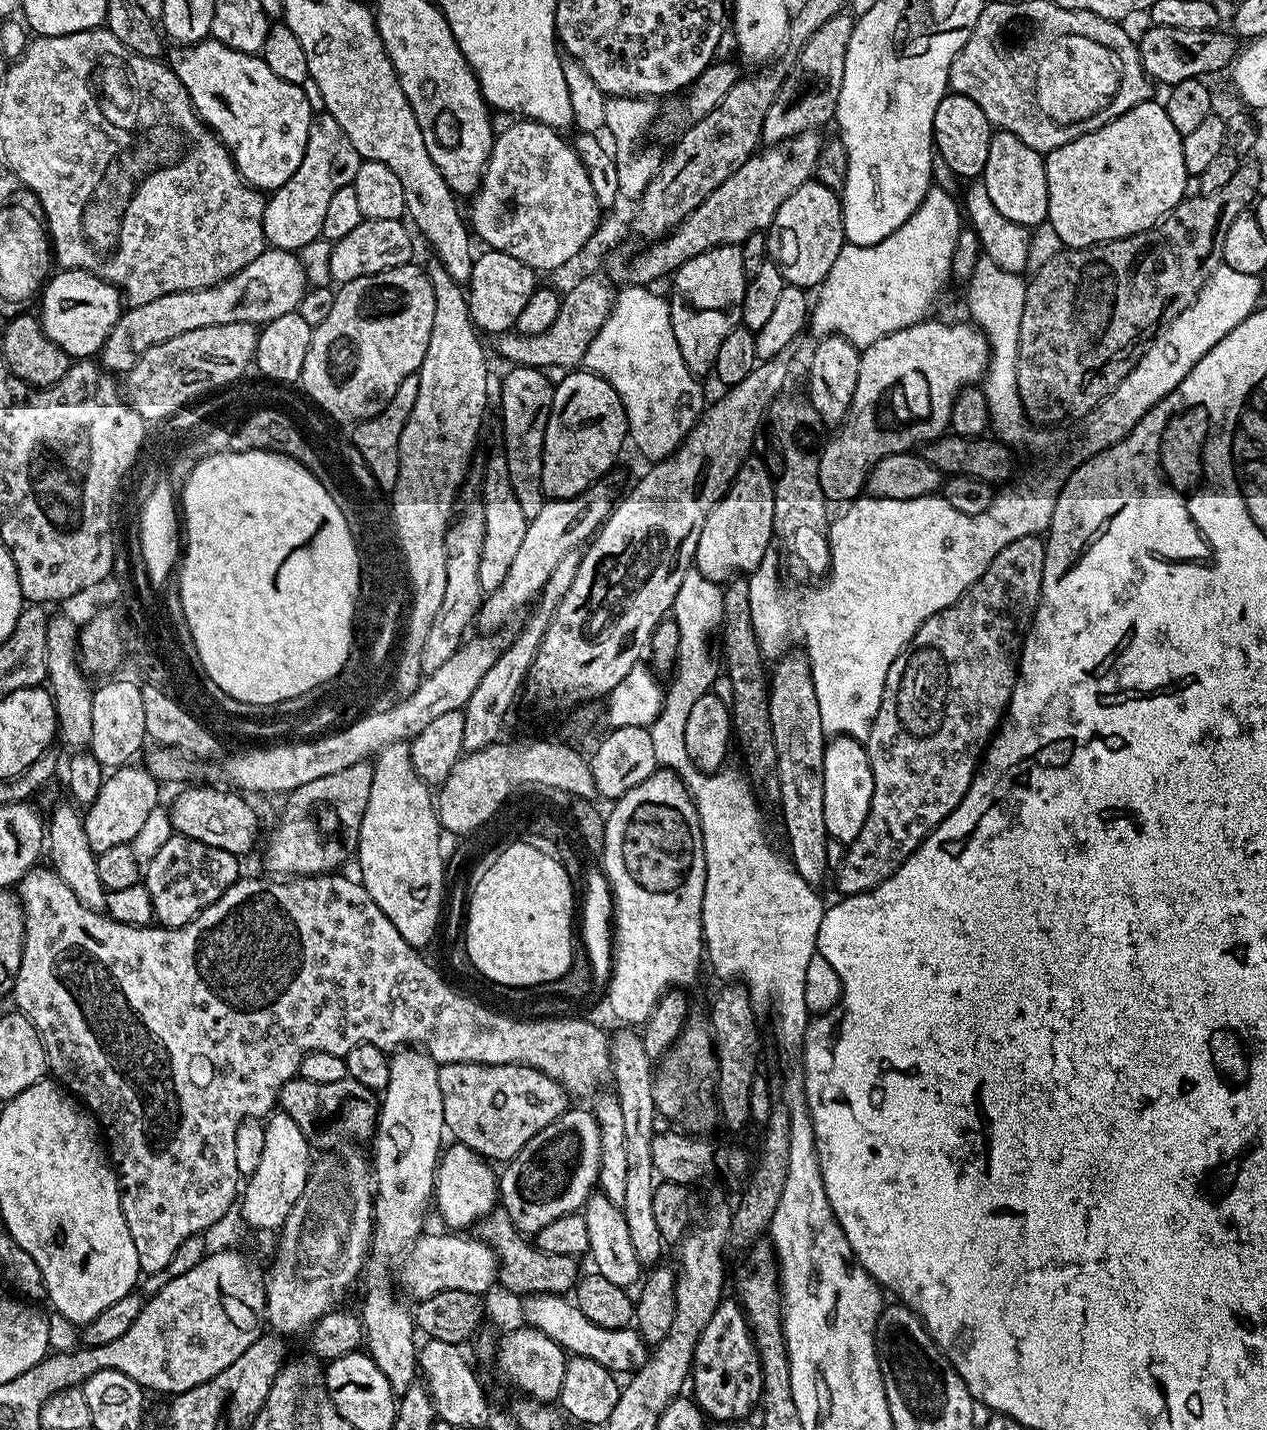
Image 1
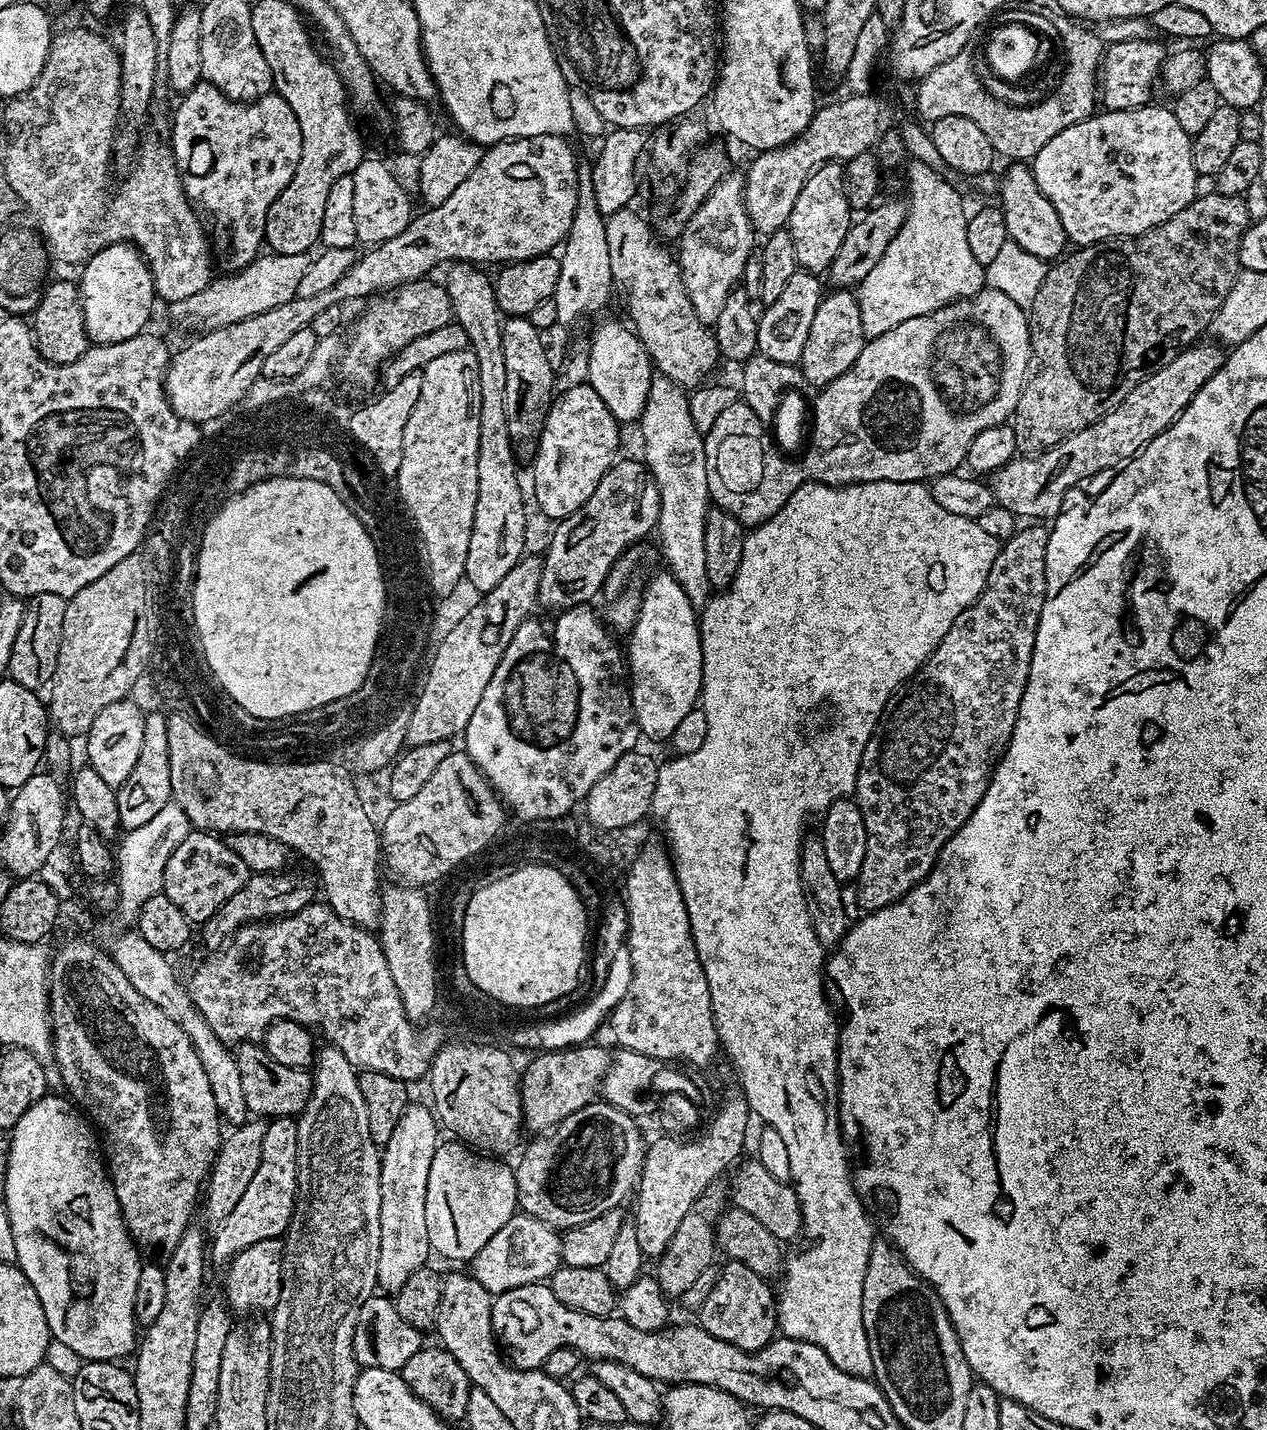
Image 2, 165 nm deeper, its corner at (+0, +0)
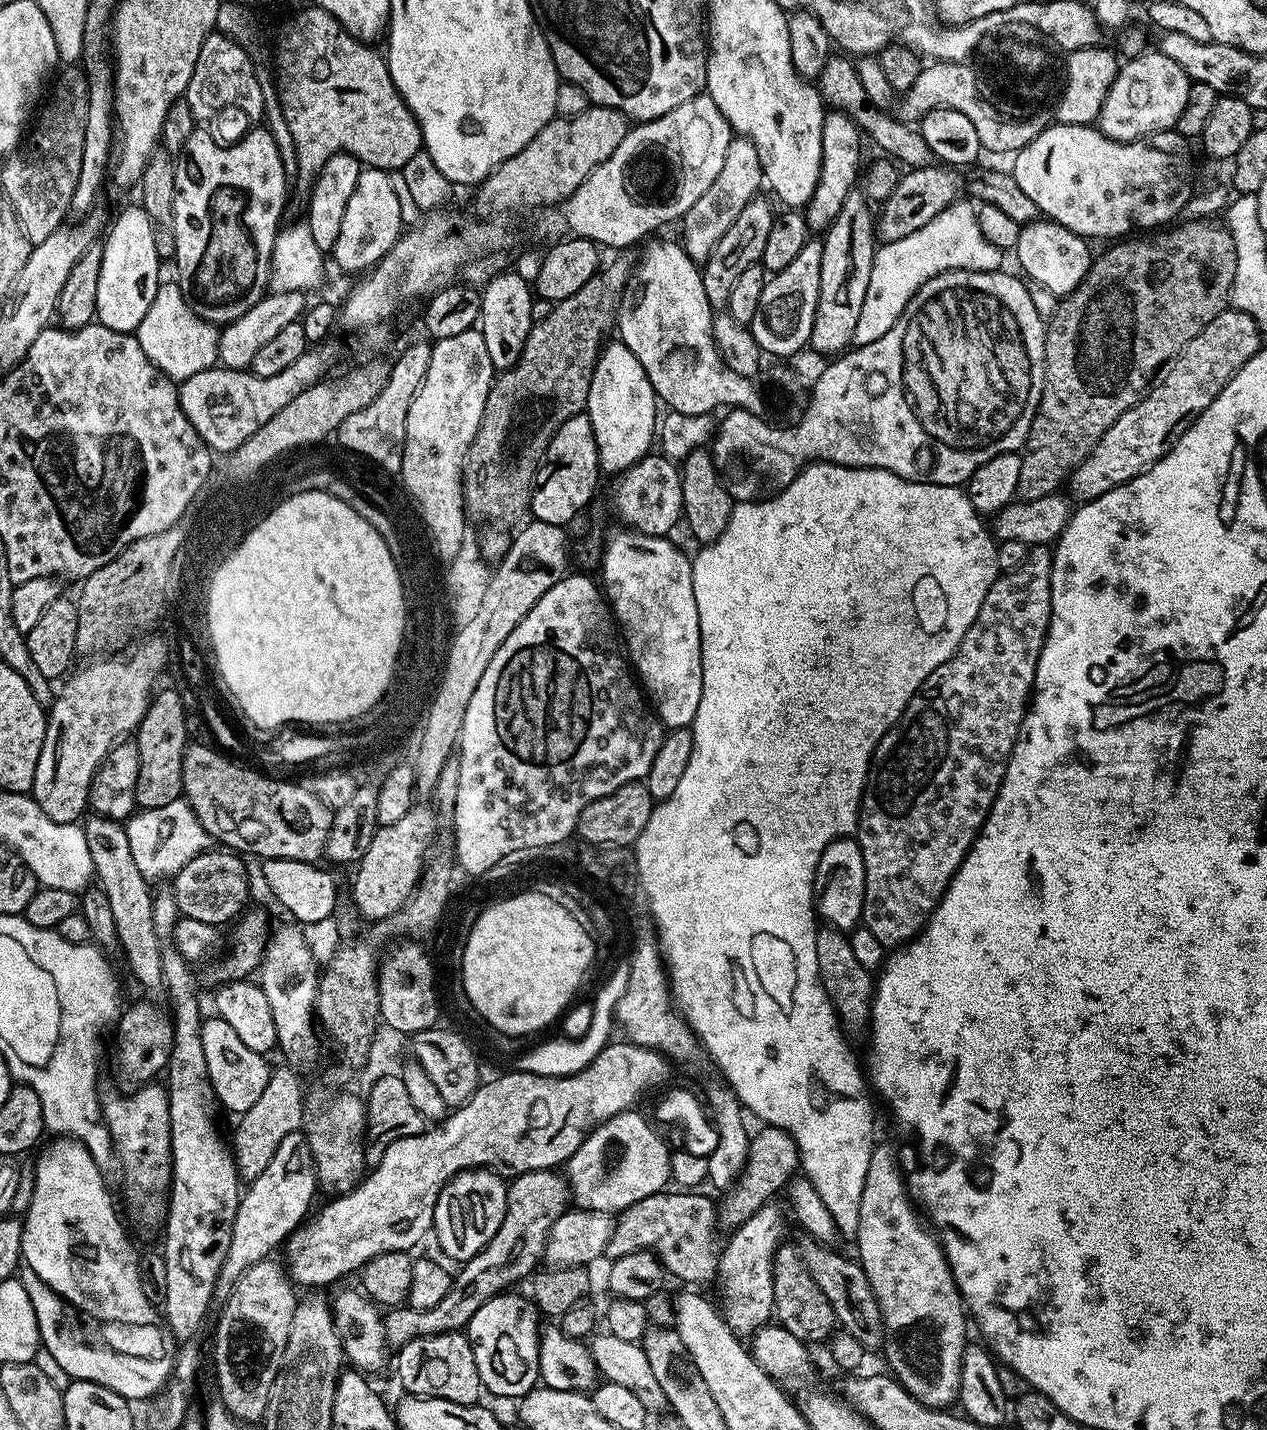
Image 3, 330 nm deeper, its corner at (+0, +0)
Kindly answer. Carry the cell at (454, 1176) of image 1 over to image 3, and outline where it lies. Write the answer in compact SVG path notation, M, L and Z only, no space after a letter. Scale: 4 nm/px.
M469 1168L466 1172L459 1172L440 1191L434 1210L432 1226L441 1250L457 1262L477 1256L486 1246L486 1242L494 1238L498 1226L502 1226L507 1197L508 1184L499 1172L487 1168Z

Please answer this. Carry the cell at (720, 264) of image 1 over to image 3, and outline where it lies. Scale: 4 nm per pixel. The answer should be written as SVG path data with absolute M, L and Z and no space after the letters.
M733 135L730 146L726 146L726 162L722 162L722 171L713 184L690 206L690 210L682 218L684 224L684 240L682 246L691 260L703 262L710 258L714 246L726 234L730 226L734 226L734 218L742 214L742 210L750 201L761 195L760 188L765 187L762 162L758 162L758 150L754 142L745 136Z

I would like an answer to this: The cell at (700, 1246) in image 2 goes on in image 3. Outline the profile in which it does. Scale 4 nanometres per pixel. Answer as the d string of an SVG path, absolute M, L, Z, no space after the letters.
M771 1126L761 1127L761 1132L751 1137L748 1141L748 1157L746 1166L740 1172L736 1183L723 1193L724 1201L718 1204L718 1220L728 1230L735 1230L746 1218L758 1214L764 1204L771 1204L777 1199L776 1195L783 1193L791 1178L797 1175L800 1168L800 1151L794 1138L785 1128Z

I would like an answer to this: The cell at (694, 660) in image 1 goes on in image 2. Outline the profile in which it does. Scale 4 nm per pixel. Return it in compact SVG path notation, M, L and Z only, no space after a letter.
M657 375L648 390L638 427L644 439L643 463L648 465L660 495L660 517L654 529L660 535L658 552L667 571L686 590L686 598L697 610L703 609L713 595L706 578L706 514L710 507L706 482L704 437L695 428L688 405L689 393L669 376Z

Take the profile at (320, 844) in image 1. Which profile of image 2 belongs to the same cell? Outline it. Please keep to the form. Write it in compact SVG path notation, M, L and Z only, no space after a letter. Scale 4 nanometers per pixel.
M257 872L249 875L242 890L238 890L238 894L234 894L234 898L226 901L209 920L204 921L202 931L204 931L205 942L210 946L209 949L219 949L229 937L239 932L245 924L267 922L282 916L292 916L298 910L305 908L306 905L313 903L315 896L312 895L315 892L317 895L318 892L313 877L311 875L309 875L310 877L288 875L275 872Z

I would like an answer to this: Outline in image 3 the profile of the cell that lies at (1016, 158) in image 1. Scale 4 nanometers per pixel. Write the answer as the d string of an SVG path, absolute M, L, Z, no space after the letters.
M1037 218L1021 227L1014 255L1020 263L1019 271L1032 284L1040 284L1052 291L1057 298L1063 298L1080 285L1082 278L1086 278L1088 267L1094 259L1094 252L1088 247L1090 244L1085 237L1066 230L1066 226L1055 224L1047 218Z

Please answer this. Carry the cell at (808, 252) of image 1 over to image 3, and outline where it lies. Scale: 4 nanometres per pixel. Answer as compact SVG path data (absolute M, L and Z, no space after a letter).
M825 111L822 122L822 170L818 174L818 186L803 209L808 227L813 233L823 233L831 226L834 218L838 218L838 210L842 210L842 202L846 202L846 198L857 187L862 172L860 138L862 131L855 119L841 111Z

